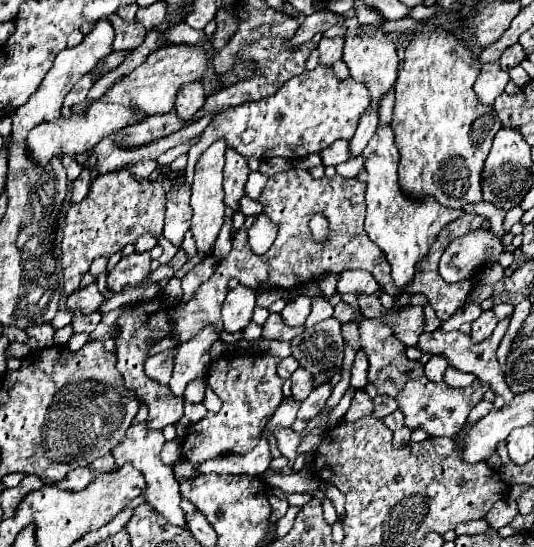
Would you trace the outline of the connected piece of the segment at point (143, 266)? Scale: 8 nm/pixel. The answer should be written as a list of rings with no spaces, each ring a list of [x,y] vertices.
[[[132,252],[124,256],[108,274],[108,290],[120,292],[122,286],[138,284],[150,274],[150,252]]]

